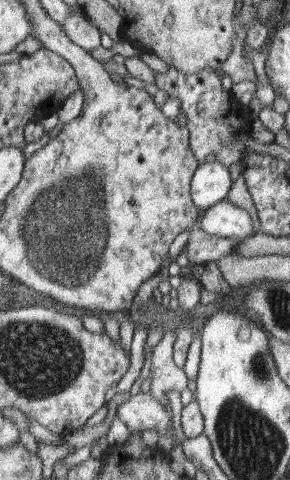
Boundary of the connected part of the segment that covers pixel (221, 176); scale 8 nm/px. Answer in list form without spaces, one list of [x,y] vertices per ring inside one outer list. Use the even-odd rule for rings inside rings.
[[[219,162],[200,164],[192,177],[192,202],[201,213],[227,197],[232,187],[229,169]]]

